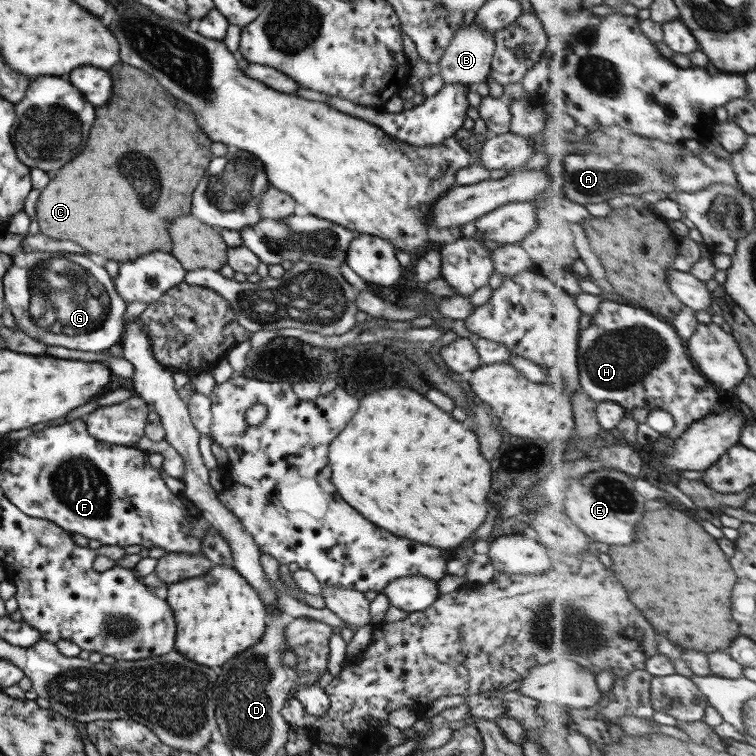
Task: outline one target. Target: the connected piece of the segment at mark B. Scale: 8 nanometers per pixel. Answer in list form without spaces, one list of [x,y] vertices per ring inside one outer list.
[[[473,24],[461,26],[437,62],[438,74],[445,85],[474,87],[487,79],[493,54],[491,33],[477,29]]]

